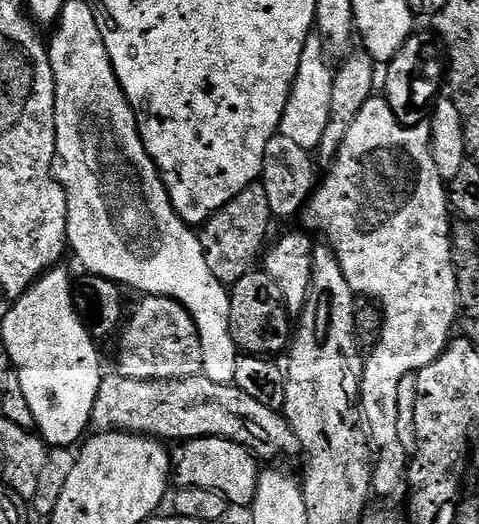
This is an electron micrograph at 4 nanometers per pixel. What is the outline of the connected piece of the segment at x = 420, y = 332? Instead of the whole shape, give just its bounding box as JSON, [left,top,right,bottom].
[302,94,459,488]

